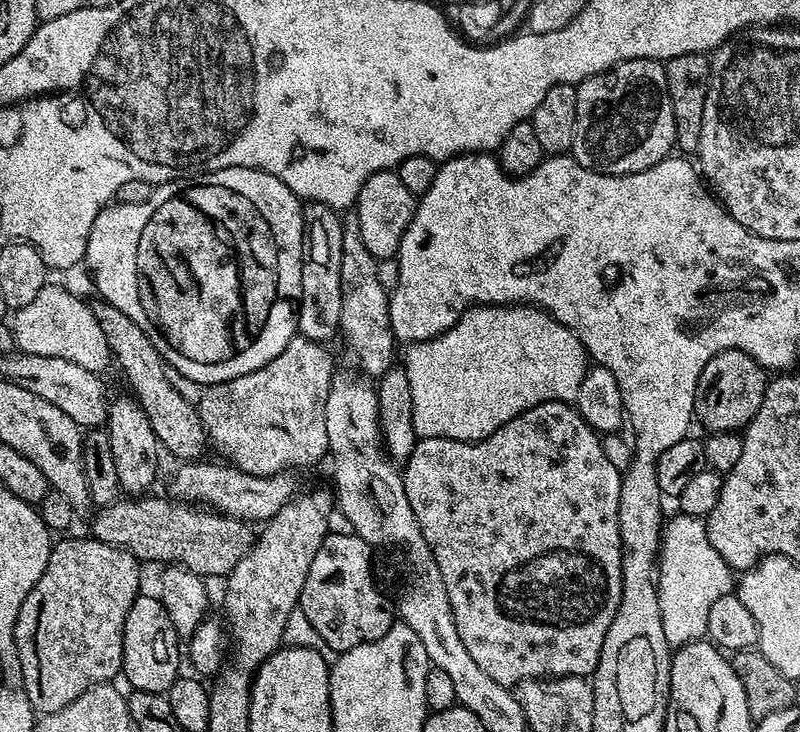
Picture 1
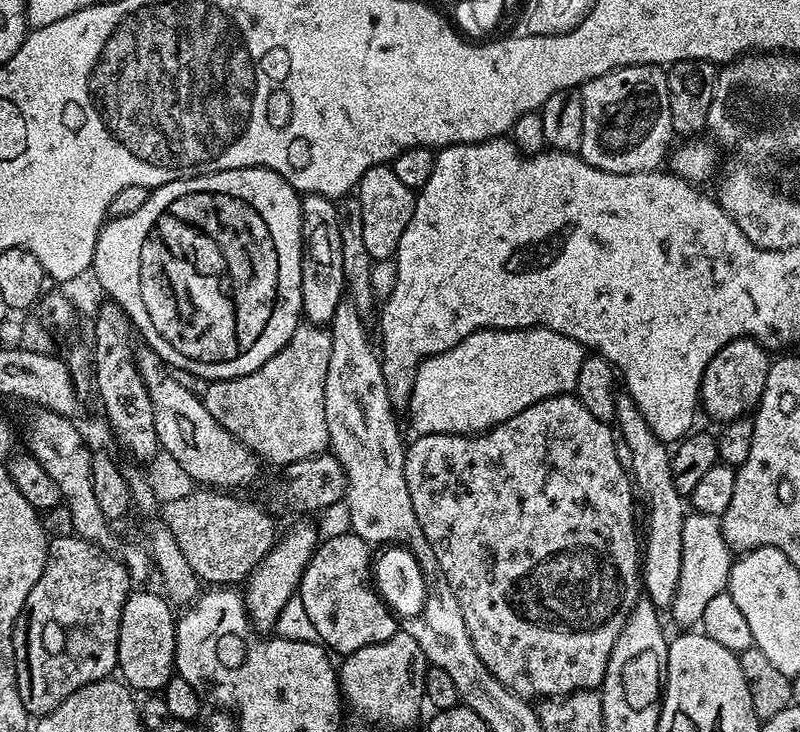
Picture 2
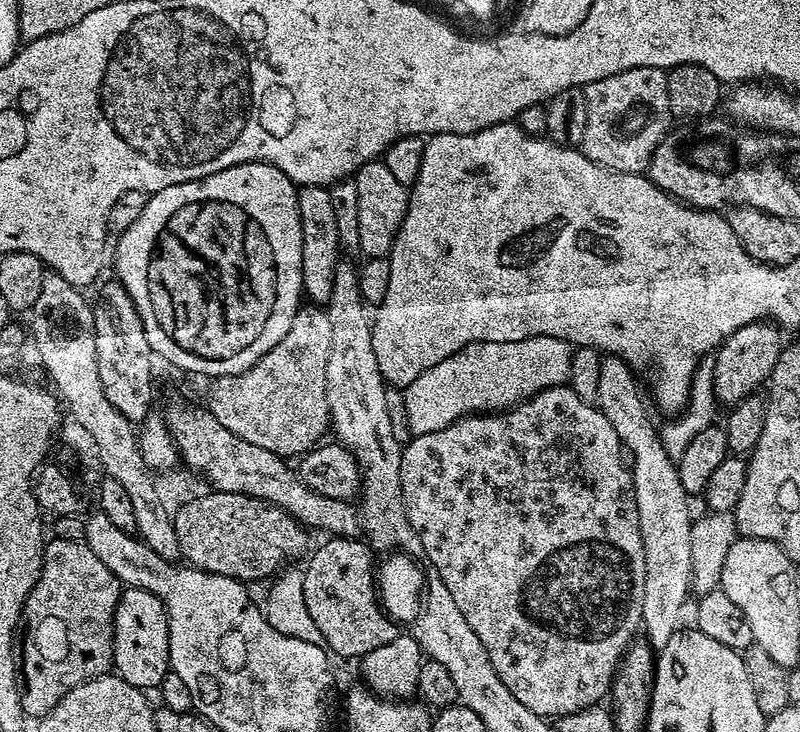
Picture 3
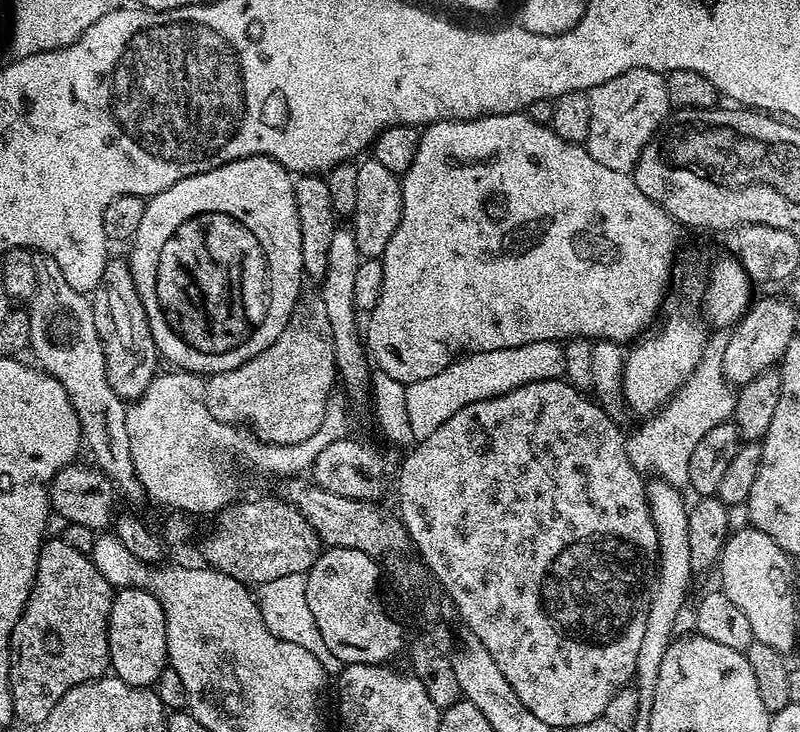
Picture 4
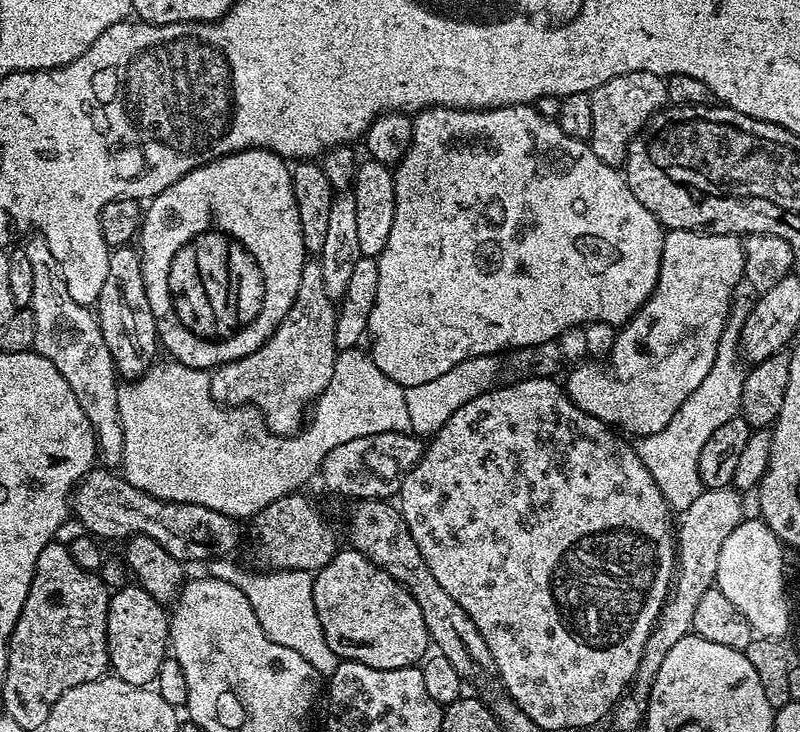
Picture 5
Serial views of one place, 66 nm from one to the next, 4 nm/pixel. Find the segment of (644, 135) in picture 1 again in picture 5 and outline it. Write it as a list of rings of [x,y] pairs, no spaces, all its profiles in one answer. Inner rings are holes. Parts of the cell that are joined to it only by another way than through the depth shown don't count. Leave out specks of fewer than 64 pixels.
[[[627,72],[610,78],[610,82],[602,82],[602,86],[594,89],[590,95],[594,110],[594,130],[590,143],[594,154],[598,154],[606,166],[620,168],[628,157],[632,139],[646,127],[651,116],[655,116],[668,104],[665,77],[649,72]]]

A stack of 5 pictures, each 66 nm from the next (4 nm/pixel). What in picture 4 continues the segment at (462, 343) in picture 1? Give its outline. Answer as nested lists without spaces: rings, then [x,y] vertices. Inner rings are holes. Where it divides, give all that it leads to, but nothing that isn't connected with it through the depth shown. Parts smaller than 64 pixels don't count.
[[[555,340],[546,342],[530,342],[526,346],[507,348],[506,350],[486,350],[485,352],[470,352],[467,356],[453,360],[446,370],[434,374],[434,378],[422,378],[422,382],[414,382],[406,387],[406,411],[410,417],[410,430],[417,441],[425,440],[446,418],[458,414],[462,406],[470,406],[470,402],[482,402],[495,396],[506,394],[523,384],[535,380],[555,380],[564,376],[564,349]]]

